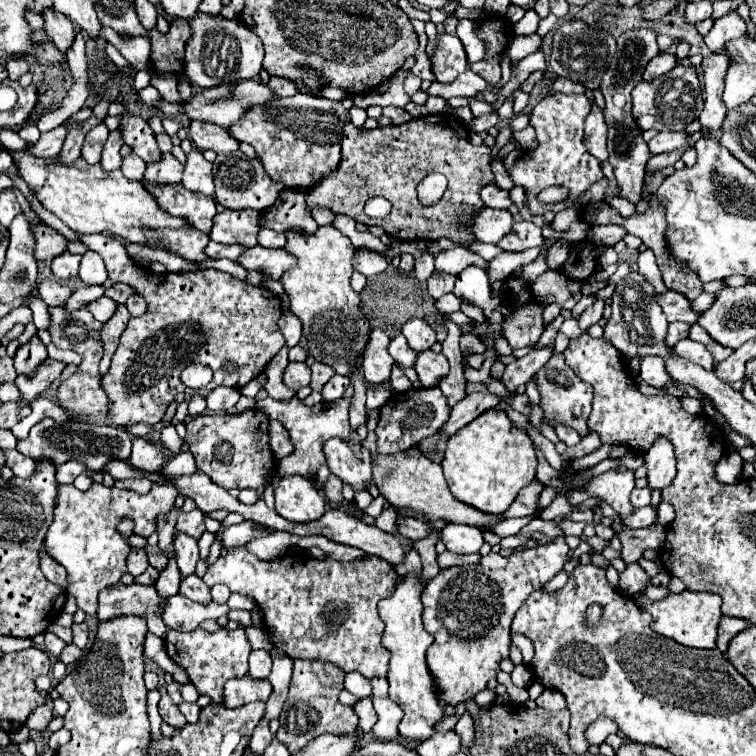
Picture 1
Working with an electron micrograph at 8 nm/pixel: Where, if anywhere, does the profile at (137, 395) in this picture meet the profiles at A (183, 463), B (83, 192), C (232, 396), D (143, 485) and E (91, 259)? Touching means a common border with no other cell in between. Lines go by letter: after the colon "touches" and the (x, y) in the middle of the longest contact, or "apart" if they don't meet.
A: apart
B: touches (94, 233)
C: touches (222, 386)
D: apart
E: touches (102, 260)

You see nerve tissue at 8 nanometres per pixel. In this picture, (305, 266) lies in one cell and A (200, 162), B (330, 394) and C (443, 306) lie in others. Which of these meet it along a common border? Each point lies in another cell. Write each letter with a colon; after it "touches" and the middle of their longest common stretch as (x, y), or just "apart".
A: apart
B: touches (342, 374)
C: apart

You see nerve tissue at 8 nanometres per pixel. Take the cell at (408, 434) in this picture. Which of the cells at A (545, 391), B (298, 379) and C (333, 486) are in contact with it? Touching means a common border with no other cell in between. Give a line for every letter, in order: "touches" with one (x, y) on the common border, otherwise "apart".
A: apart
B: apart
C: apart

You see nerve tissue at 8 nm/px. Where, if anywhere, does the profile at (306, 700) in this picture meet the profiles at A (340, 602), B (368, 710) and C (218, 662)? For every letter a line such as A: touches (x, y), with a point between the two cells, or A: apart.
A: touches (324, 660)
B: touches (357, 717)
C: apart

